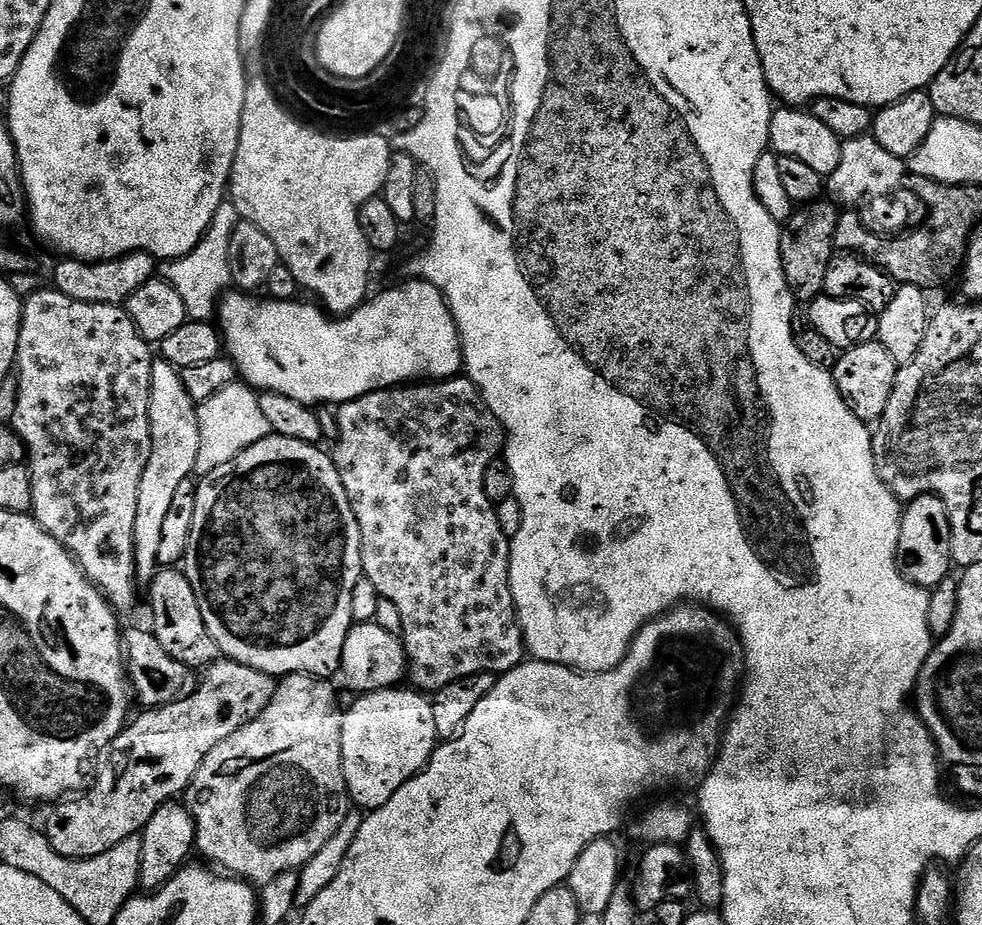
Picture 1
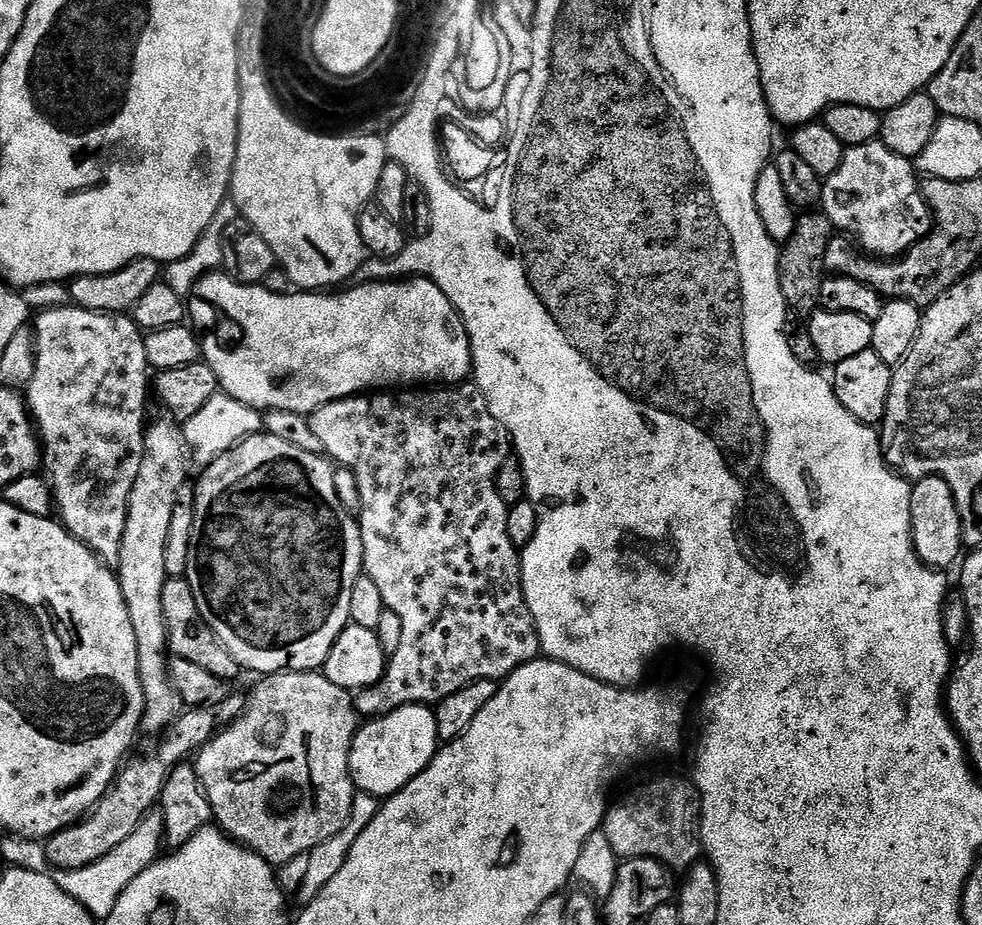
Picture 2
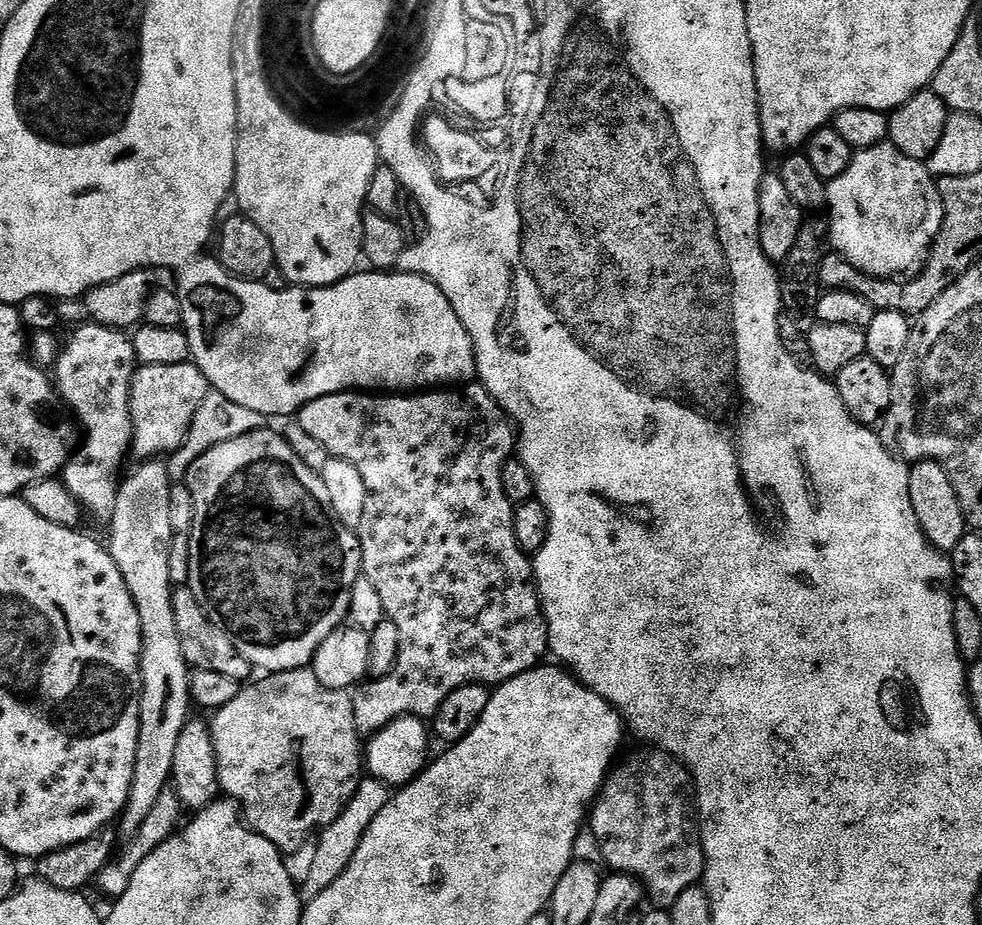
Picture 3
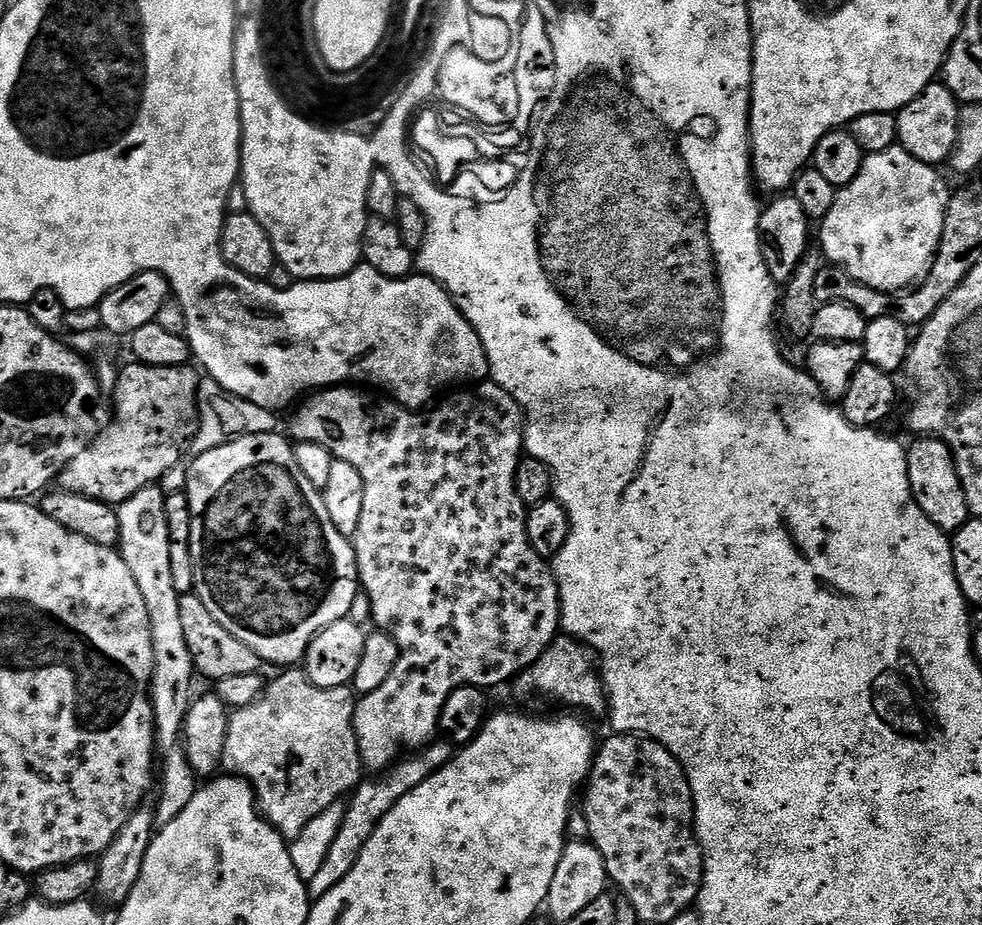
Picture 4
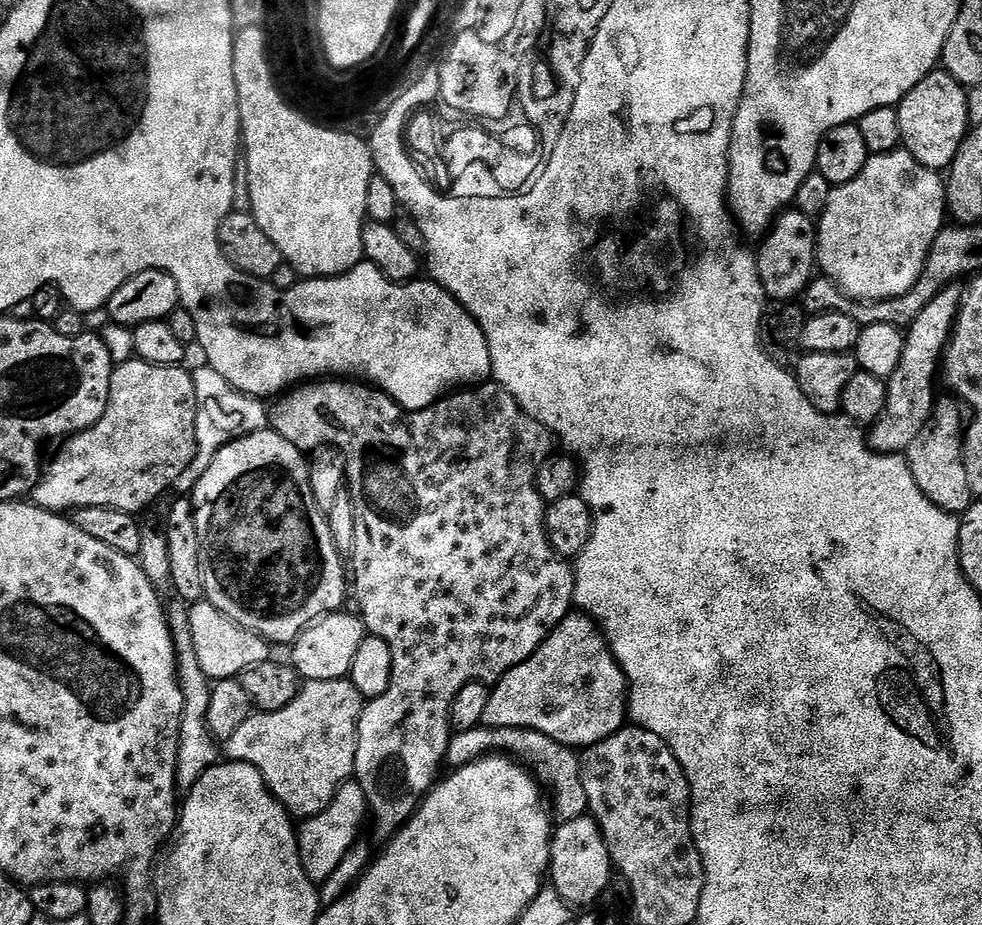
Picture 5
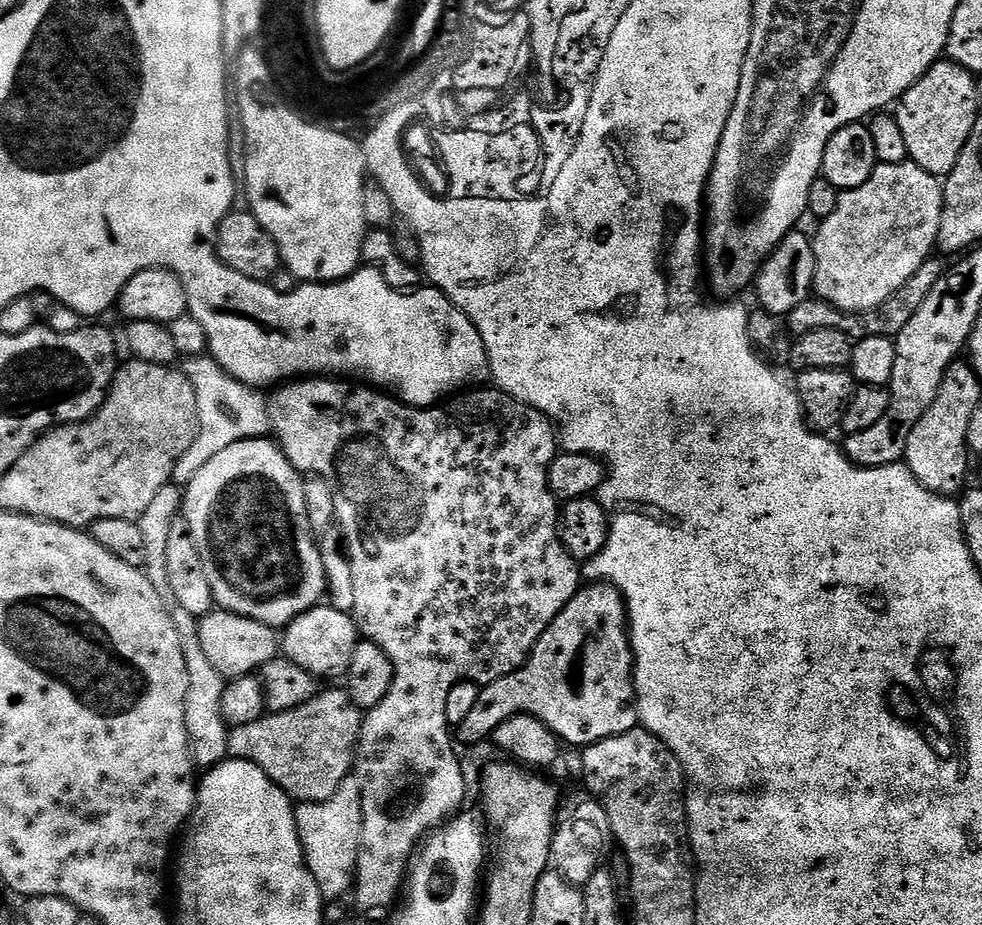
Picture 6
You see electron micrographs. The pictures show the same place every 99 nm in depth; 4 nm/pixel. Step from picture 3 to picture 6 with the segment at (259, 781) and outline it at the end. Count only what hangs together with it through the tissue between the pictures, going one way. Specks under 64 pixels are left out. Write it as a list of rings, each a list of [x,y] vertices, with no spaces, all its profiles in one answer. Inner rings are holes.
[[[343,687],[321,690],[316,697],[294,710],[266,714],[260,720],[246,726],[232,728],[228,733],[228,755],[233,760],[254,762],[267,774],[273,784],[288,793],[293,801],[313,804],[328,800],[342,786],[342,782],[354,768],[356,743],[360,737],[362,710],[350,698]]]

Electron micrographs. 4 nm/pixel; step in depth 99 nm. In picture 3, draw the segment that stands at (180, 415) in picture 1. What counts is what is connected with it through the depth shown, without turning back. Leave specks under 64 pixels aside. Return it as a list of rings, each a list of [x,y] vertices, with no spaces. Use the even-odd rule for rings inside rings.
[[[152,458],[144,464],[132,477],[125,479],[120,485],[120,493],[116,499],[116,505],[110,517],[112,529],[108,532],[108,540],[106,539],[106,547],[108,553],[114,558],[114,562],[118,566],[118,570],[122,570],[122,578],[126,578],[126,586],[130,590],[130,594],[134,598],[134,606],[138,606],[138,618],[142,622],[142,654],[140,655],[140,729],[138,730],[138,758],[134,762],[134,778],[130,786],[130,794],[128,795],[128,805],[123,810],[119,817],[118,825],[120,824],[119,835],[124,838],[131,838],[138,830],[138,826],[142,826],[142,822],[146,822],[146,814],[150,814],[150,809],[154,807],[154,802],[158,802],[158,794],[162,794],[169,787],[172,779],[172,767],[174,766],[174,749],[178,747],[178,734],[182,734],[182,730],[188,725],[190,713],[188,708],[193,707],[192,702],[192,687],[190,687],[190,669],[186,658],[182,654],[182,642],[178,642],[178,626],[174,623],[174,608],[172,602],[172,593],[174,585],[170,578],[170,554],[174,530],[172,530],[172,515],[174,509],[172,506],[172,485],[173,477],[170,475],[170,468],[167,463],[163,464],[163,459]]]

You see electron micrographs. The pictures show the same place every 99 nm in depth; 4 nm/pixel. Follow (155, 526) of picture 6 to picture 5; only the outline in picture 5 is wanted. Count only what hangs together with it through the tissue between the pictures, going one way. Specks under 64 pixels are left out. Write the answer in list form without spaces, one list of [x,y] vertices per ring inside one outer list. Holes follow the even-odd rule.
[[[176,598],[173,604],[167,605],[166,617],[172,631],[172,642],[176,646],[176,670],[180,678],[182,690],[182,714],[180,715],[180,737],[176,751],[176,787],[187,790],[195,786],[198,778],[206,774],[206,770],[217,763],[217,741],[213,740],[206,726],[206,710],[210,708],[210,694],[213,681],[206,674],[202,674],[202,666],[198,666],[198,657],[194,654],[194,642],[190,638],[190,622],[188,621],[189,605]]]

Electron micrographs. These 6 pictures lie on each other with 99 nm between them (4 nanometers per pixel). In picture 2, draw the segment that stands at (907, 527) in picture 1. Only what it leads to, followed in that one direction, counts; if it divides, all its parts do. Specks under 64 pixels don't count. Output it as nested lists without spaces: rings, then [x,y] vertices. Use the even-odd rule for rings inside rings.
[[[927,476],[912,484],[910,498],[910,518],[912,519],[912,541],[916,557],[929,568],[948,570],[952,563],[959,561],[965,547],[964,531],[958,514],[958,506],[950,486],[940,476]]]

